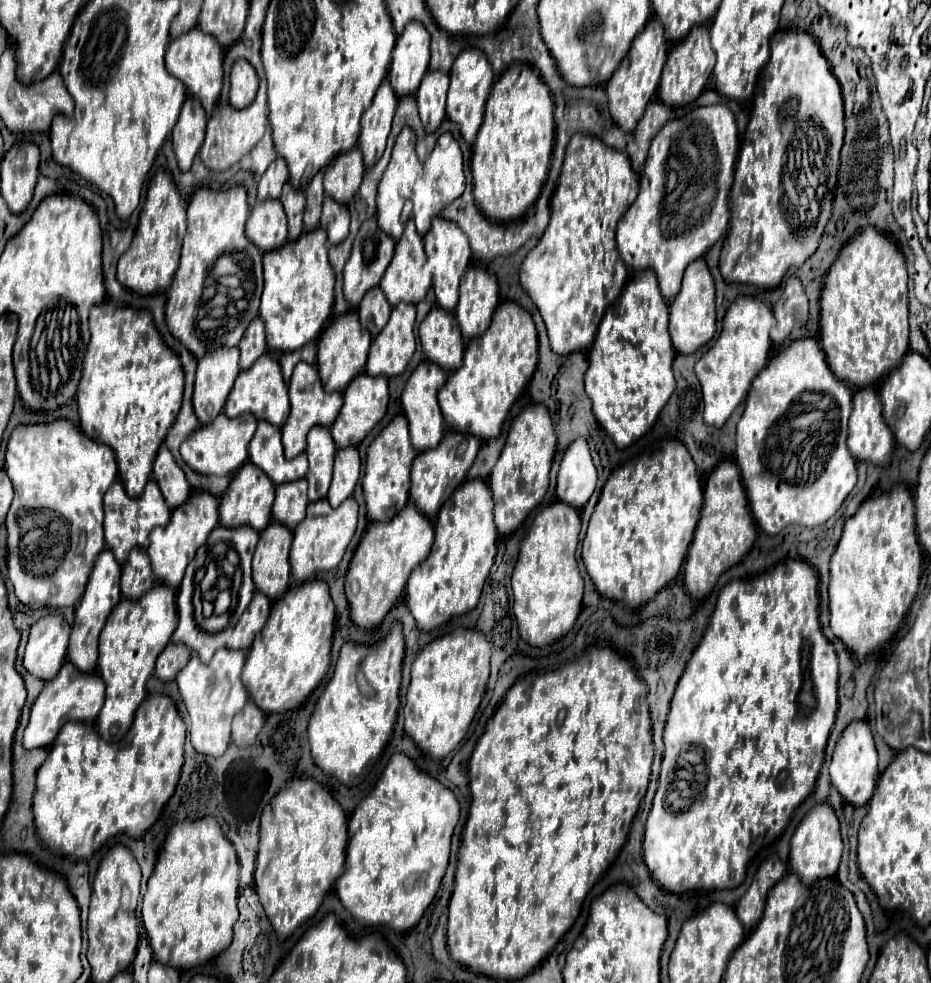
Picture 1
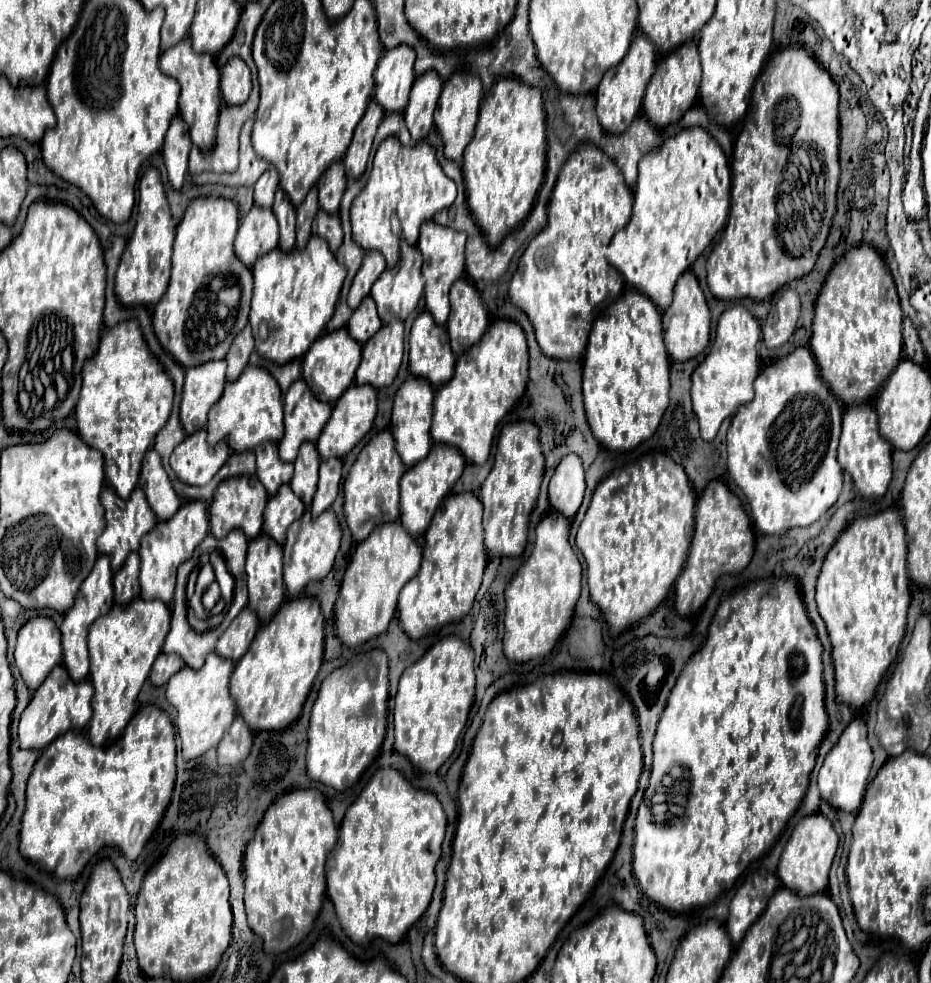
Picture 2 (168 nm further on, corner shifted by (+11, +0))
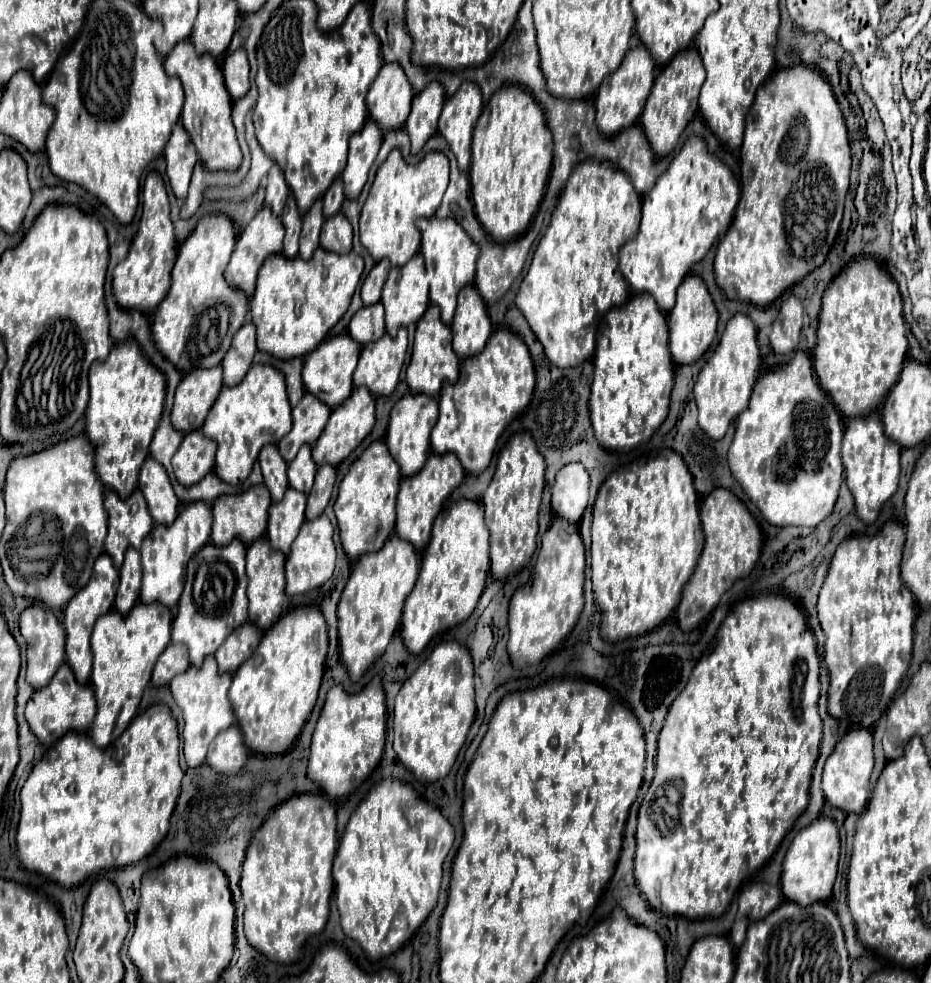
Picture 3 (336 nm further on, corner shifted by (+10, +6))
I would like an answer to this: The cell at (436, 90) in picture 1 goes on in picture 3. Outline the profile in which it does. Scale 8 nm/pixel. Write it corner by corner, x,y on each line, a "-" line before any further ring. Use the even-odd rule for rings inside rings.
439,81
427,83
423,91
419,91
413,99
411,113
405,123
405,131
411,139
411,153
417,153
425,141
437,131
437,119
445,101
445,91

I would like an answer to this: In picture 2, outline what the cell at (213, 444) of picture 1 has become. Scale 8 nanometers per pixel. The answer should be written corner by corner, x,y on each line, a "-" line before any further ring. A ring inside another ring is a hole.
200,429
188,435
172,453
170,467
186,485
206,485
228,459
230,449
226,441
208,445
206,431

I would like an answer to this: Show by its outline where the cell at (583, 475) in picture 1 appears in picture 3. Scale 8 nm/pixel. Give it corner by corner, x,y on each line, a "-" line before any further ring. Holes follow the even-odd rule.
567,463
555,477
551,489
551,507
555,515
579,523
589,499
589,475
581,463

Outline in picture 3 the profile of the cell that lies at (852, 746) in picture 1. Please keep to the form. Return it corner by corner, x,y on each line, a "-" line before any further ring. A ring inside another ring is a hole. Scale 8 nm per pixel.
867,727
851,729
833,749
823,767
825,799
847,813
861,813
869,801
869,777
873,771
873,737

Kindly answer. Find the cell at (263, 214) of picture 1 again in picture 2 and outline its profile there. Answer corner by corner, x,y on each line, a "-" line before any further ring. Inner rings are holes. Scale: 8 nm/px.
254,205
252,211
244,215
240,221
240,229
234,243
236,257
248,269
252,269
254,261
260,255
270,253
276,247
278,247
278,221
272,209
260,209

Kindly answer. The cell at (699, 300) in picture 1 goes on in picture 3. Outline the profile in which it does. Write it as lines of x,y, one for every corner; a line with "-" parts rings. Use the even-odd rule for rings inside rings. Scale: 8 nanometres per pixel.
687,275
683,283
677,289
677,303
669,313
667,325
669,325
669,349
675,359
675,363
695,363
713,343
717,333
717,309
713,305
713,299
707,291
705,281
699,275

